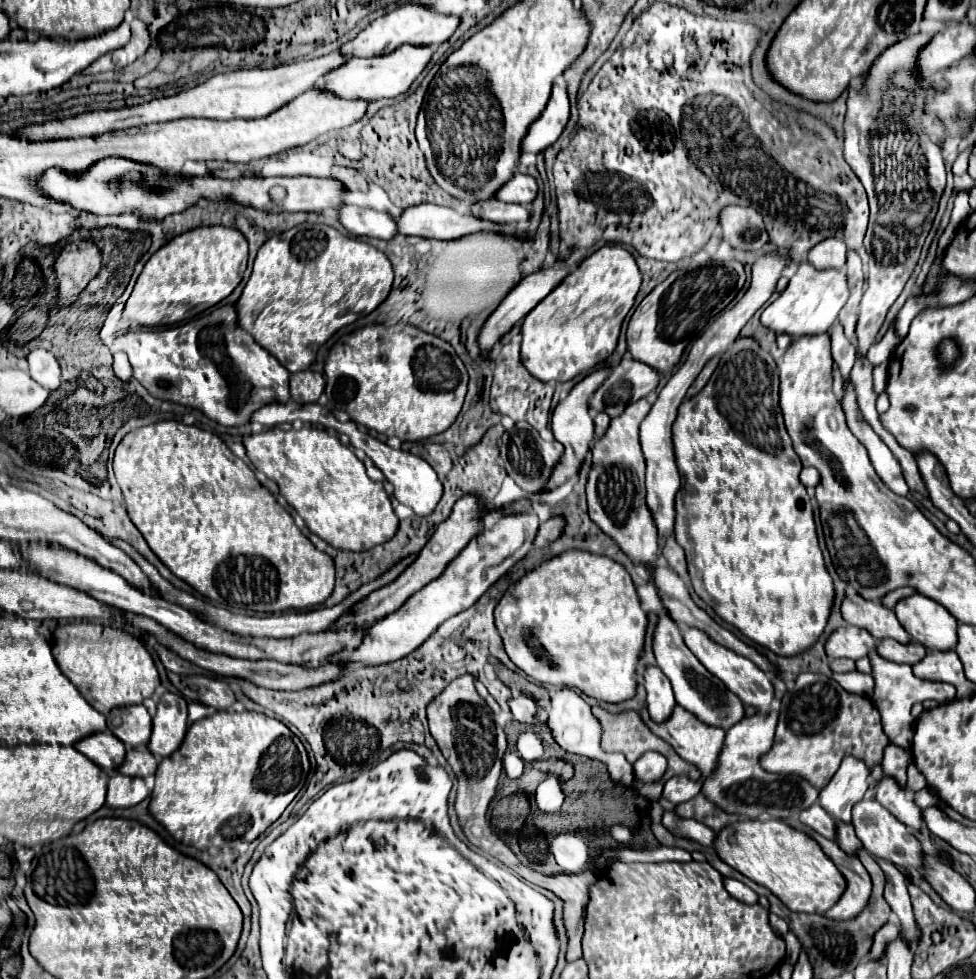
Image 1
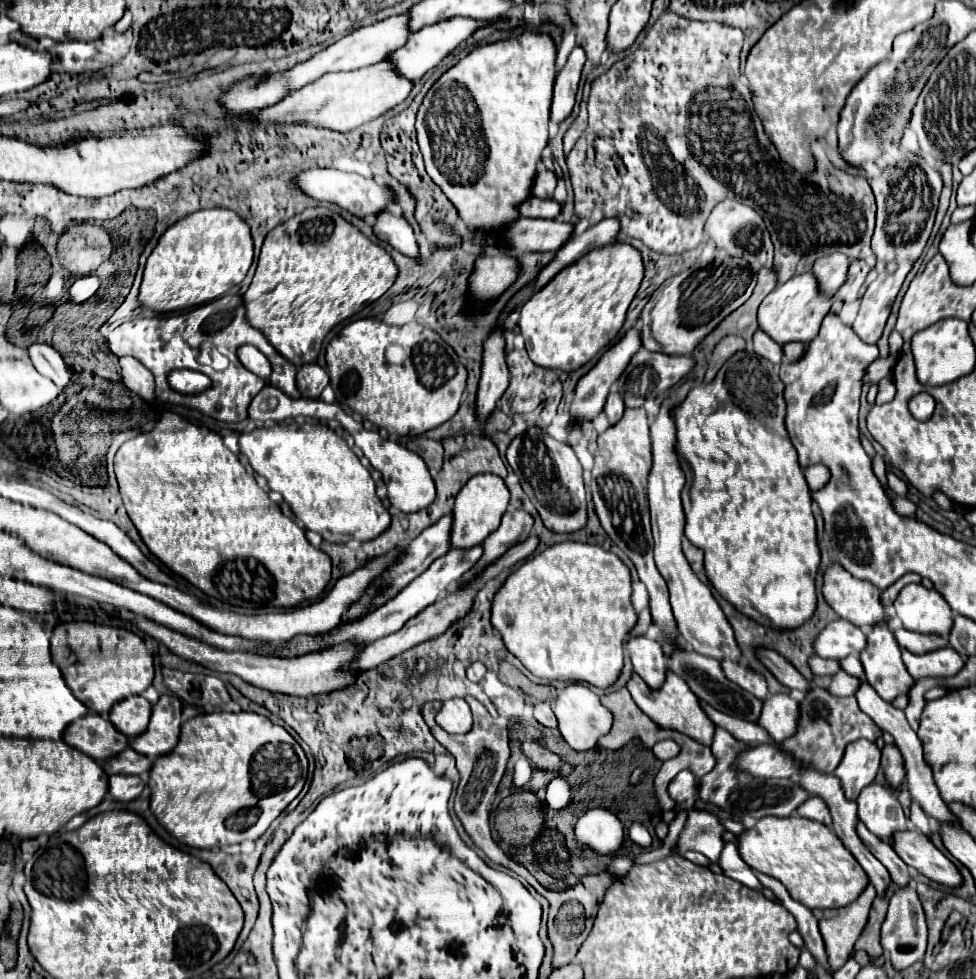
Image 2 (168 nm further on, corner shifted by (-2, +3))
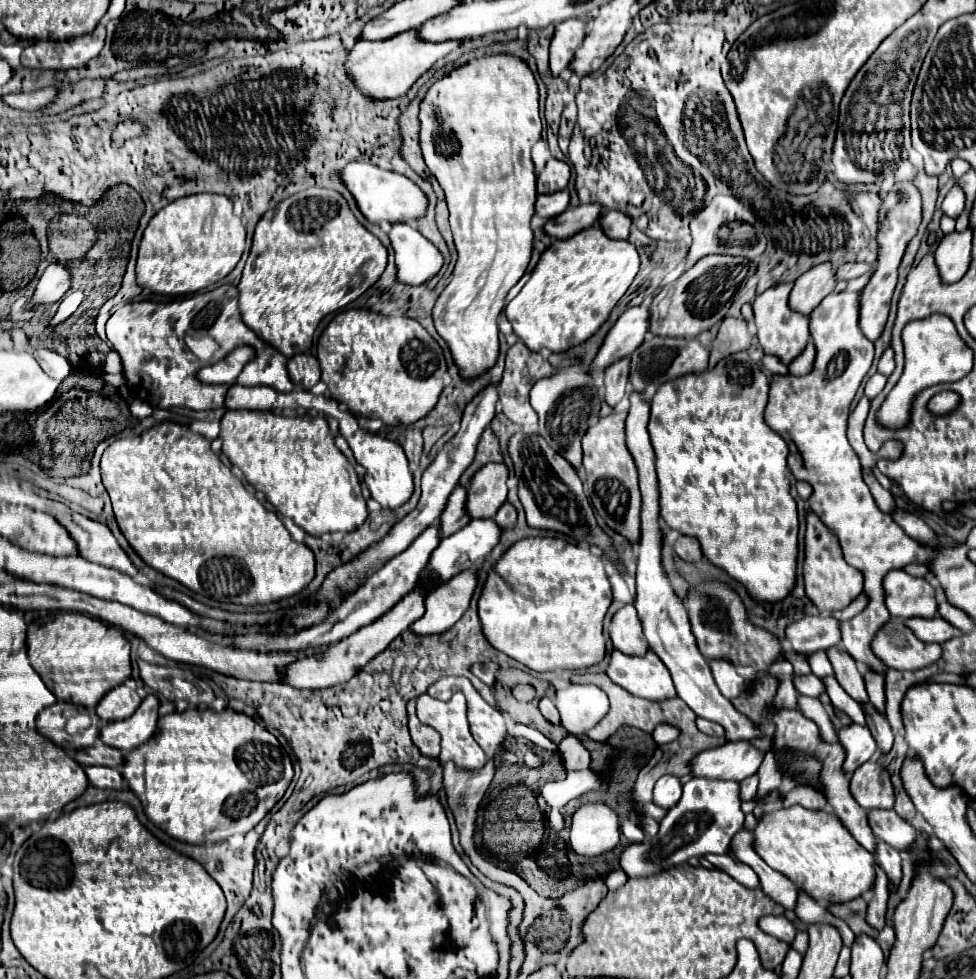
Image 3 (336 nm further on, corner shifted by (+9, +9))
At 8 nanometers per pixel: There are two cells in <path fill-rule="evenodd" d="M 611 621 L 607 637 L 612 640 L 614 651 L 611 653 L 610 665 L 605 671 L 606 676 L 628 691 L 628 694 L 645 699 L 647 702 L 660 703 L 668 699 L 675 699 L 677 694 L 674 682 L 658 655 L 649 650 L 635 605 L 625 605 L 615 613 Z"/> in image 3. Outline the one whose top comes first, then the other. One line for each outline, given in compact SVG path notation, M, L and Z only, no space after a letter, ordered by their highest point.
M625 605L611 621L607 637L612 640L614 650L633 657L646 656L649 646L645 642L635 605Z
M614 650L610 660L610 665L606 669L606 676L610 680L620 687L623 687L628 694L634 695L637 698L645 699L647 702L660 703L668 699L675 699L677 697L674 682L672 681L671 675L661 659L648 650L646 656L629 656L620 651Z

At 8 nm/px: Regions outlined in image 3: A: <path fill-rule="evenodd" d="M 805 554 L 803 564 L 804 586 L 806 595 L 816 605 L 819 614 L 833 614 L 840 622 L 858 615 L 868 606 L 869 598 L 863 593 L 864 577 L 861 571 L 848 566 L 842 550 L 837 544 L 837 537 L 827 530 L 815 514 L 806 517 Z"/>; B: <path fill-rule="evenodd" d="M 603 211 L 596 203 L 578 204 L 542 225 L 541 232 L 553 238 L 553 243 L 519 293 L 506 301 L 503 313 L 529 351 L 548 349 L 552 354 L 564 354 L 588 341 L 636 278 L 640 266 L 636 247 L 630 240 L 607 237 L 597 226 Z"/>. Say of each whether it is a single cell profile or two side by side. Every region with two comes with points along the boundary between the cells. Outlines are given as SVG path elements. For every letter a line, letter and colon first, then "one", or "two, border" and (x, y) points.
A: two, border (862, 593), (844, 609), (837, 610), (834, 614)
B: two, border (596, 224), (579, 230), (569, 238), (553, 240)

